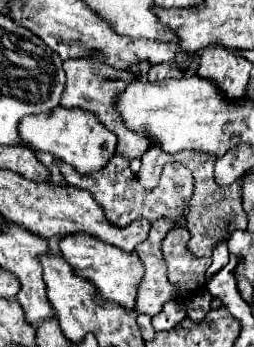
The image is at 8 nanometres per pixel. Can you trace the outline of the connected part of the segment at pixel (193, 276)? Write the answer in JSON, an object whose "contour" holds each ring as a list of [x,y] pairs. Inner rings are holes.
{"contour":[[[173,228],[163,240],[163,256],[169,266],[169,280],[181,288],[183,294],[193,294],[205,286],[205,270],[211,266],[209,258],[197,258],[187,248],[191,234],[185,228]]]}

